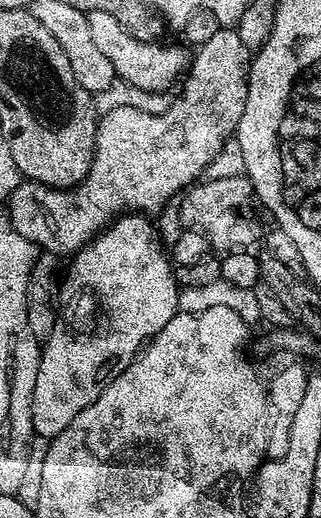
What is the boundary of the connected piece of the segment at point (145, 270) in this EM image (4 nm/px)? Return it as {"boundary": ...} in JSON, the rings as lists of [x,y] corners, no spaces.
{"boundary":[[[125,214],[113,220],[99,236],[95,236],[89,244],[85,244],[79,252],[75,253],[71,257],[70,263],[72,265],[68,268],[69,276],[65,280],[63,277],[58,288],[58,311],[54,330],[43,341],[40,349],[38,378],[34,382],[34,394],[32,395],[32,431],[36,436],[51,438],[62,434],[62,430],[66,430],[70,426],[70,422],[74,422],[74,418],[78,418],[78,414],[82,414],[82,410],[86,406],[90,406],[90,402],[94,402],[94,398],[98,398],[98,394],[102,394],[104,385],[112,379],[114,373],[127,366],[131,360],[135,360],[144,345],[149,340],[153,340],[162,330],[162,326],[166,326],[166,322],[170,322],[170,318],[174,318],[178,311],[176,307],[178,285],[174,275],[174,264],[157,235],[157,225],[147,215]]]}

